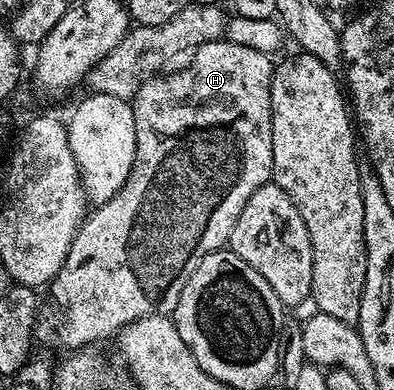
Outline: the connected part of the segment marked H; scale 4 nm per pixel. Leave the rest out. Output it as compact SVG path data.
M220 40L201 44L190 55L188 64L184 70L180 68L172 69L162 76L152 76L146 79L139 90L135 93L131 102L131 111L135 121L135 135L137 145L135 145L135 159L133 168L125 180L125 184L107 202L98 203L91 215L84 217L79 224L79 231L73 236L69 252L63 261L63 267L57 271L54 278L49 283L51 298L55 301L55 307L51 314L47 314L38 319L35 323L34 341L48 342L51 346L71 346L67 348L83 348L88 344L99 344L102 338L118 335L123 327L131 322L141 320L150 314L174 315L175 305L181 296L181 288L193 276L197 264L207 254L214 250L222 250L231 241L233 224L237 224L237 216L241 216L241 208L253 196L257 188L264 186L266 182L272 181L271 169L273 168L273 128L271 127L271 72L273 62L270 62L268 55L262 50L245 48L236 42Z

